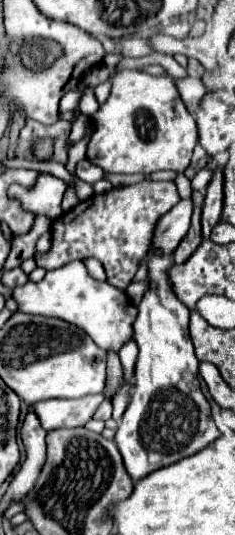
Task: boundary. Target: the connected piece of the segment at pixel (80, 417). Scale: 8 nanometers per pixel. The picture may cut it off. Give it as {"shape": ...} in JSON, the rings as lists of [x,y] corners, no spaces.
{"shape":[[[85,395],[81,399],[47,399],[39,401],[33,411],[37,413],[45,431],[59,427],[83,427],[93,419],[97,407],[103,403],[103,395]]]}

